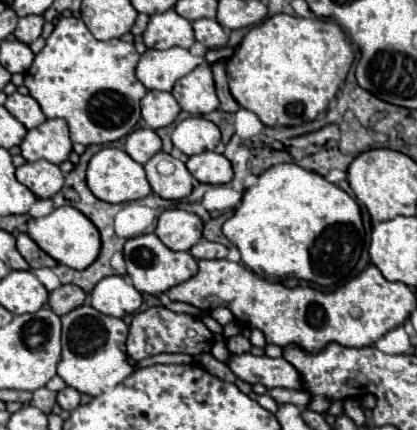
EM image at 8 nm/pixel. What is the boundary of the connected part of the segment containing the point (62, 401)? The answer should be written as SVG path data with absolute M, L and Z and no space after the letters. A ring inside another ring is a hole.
M65 387L63 391L57 393L57 403L59 403L63 409L67 409L67 411L75 409L75 407L79 405L79 399L81 399L81 393L79 393L77 389L73 389L73 387Z

